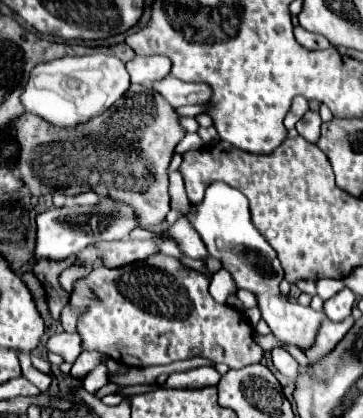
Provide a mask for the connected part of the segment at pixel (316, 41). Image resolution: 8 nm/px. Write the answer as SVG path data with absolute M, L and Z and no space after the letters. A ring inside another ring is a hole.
M301 26L295 28L295 40L297 40L303 48L307 48L307 50L325 50L325 48L331 46L331 44L325 40L325 36L313 34L313 32L305 32Z

